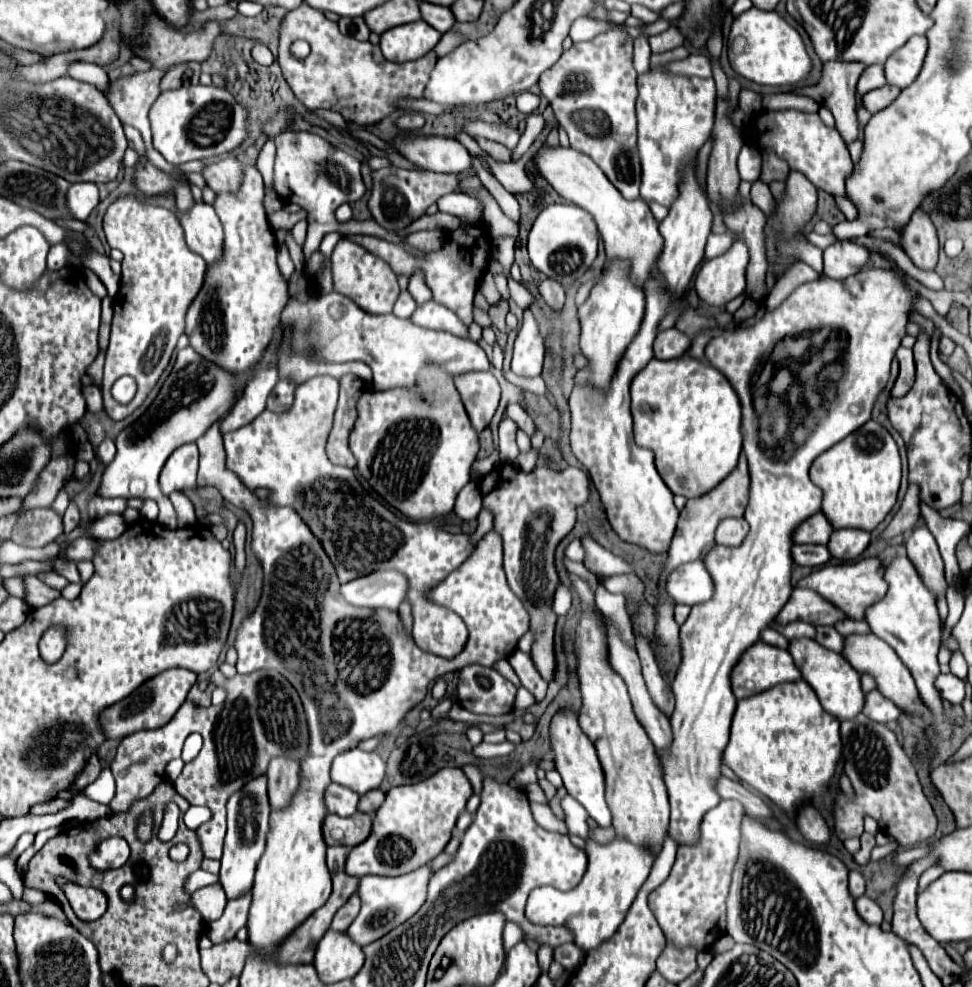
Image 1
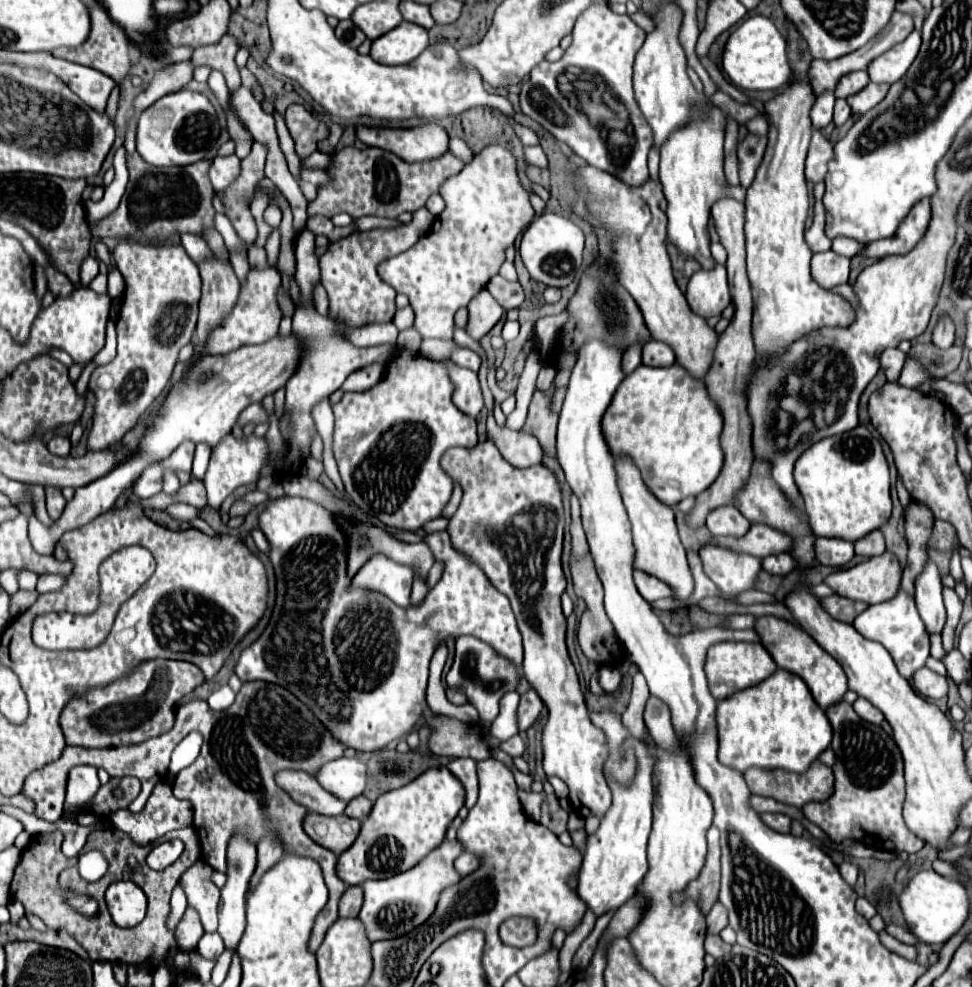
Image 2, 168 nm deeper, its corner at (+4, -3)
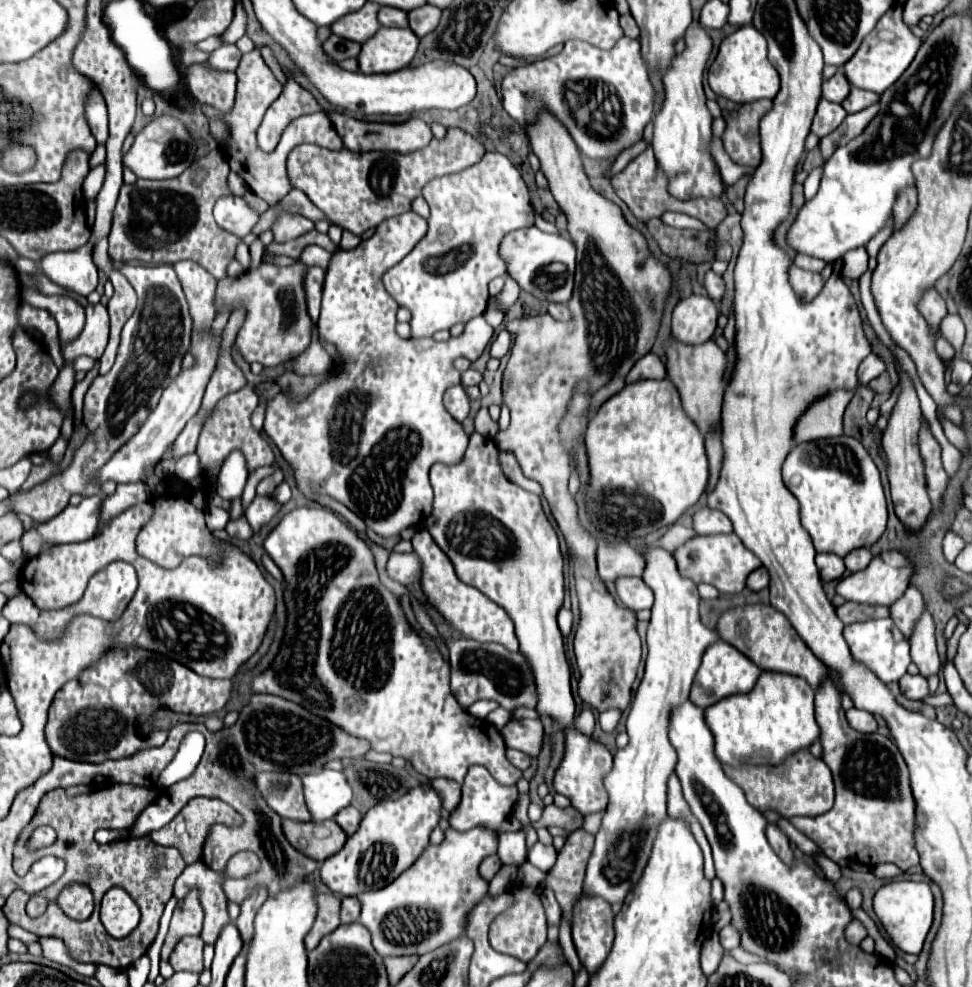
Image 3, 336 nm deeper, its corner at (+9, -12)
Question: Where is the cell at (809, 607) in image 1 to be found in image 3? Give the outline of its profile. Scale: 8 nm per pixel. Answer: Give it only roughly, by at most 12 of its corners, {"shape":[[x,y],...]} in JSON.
{"shape":[[844,602],[836,608],[844,624],[888,616],[886,606]]}

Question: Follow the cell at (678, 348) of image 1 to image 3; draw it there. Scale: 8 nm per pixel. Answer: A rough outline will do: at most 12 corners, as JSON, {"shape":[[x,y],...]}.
{"shape":[[648,352],[626,376],[626,382],[666,376],[664,362]]}

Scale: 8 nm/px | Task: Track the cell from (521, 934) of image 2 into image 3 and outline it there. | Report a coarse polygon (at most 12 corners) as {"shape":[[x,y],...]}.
{"shape":[[524,862],[516,902],[488,932],[496,952],[530,962],[546,944],[546,874]]}

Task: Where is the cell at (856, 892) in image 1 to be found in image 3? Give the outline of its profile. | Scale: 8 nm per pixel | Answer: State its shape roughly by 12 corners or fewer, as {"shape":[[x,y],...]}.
{"shape":[[818,854],[820,868],[824,870],[830,882],[842,878],[840,866]]}

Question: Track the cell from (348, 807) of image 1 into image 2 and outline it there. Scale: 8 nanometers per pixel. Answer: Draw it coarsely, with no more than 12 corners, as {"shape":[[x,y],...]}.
{"shape":[[283,769],[275,781],[311,813],[341,815],[333,797],[305,771]]}

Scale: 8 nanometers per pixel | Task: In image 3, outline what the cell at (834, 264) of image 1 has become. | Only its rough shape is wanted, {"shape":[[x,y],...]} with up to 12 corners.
{"shape":[[792,266],[790,284],[802,300],[820,294],[820,272]]}

